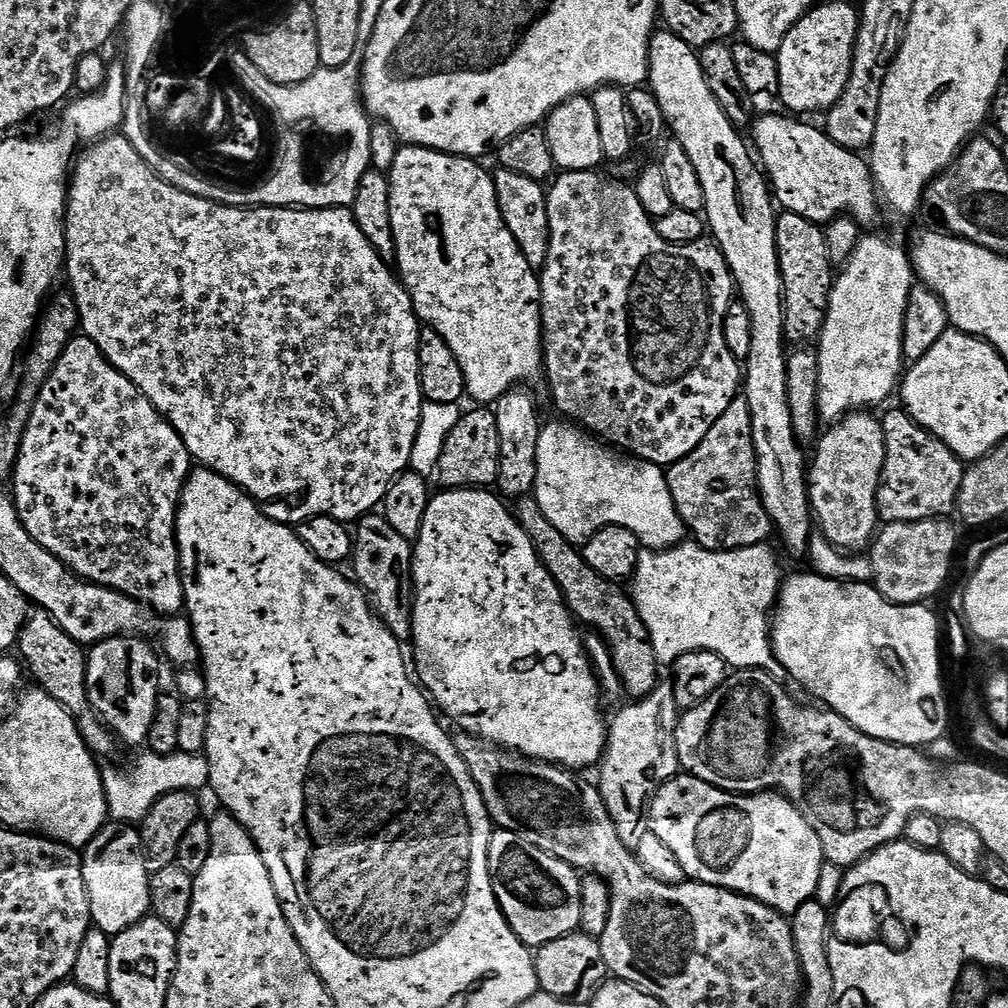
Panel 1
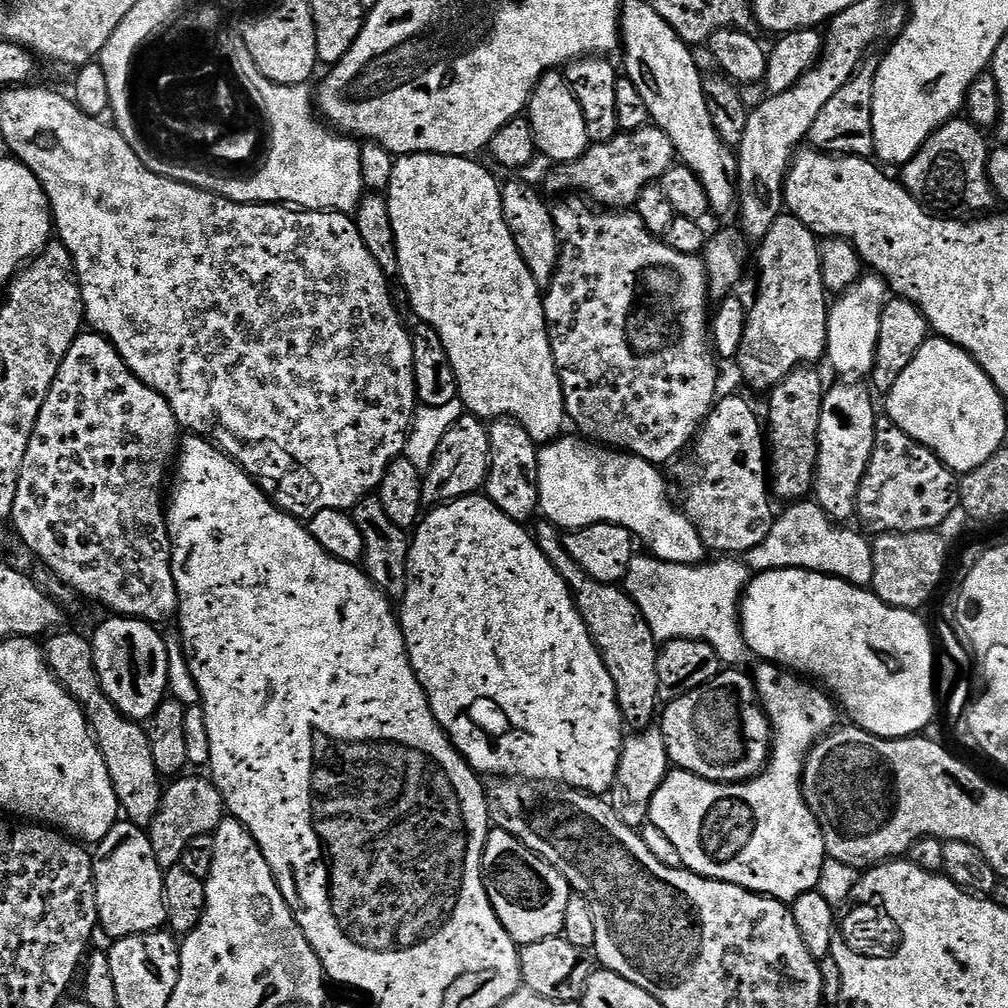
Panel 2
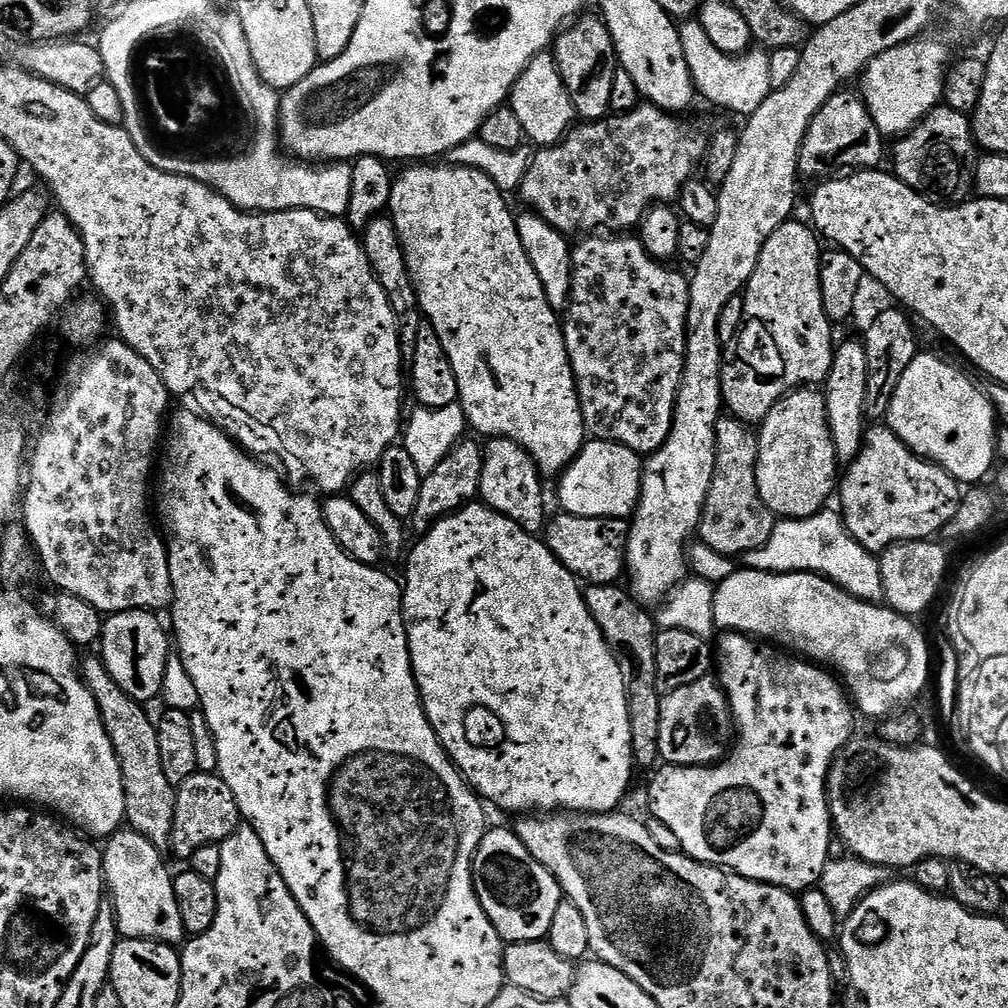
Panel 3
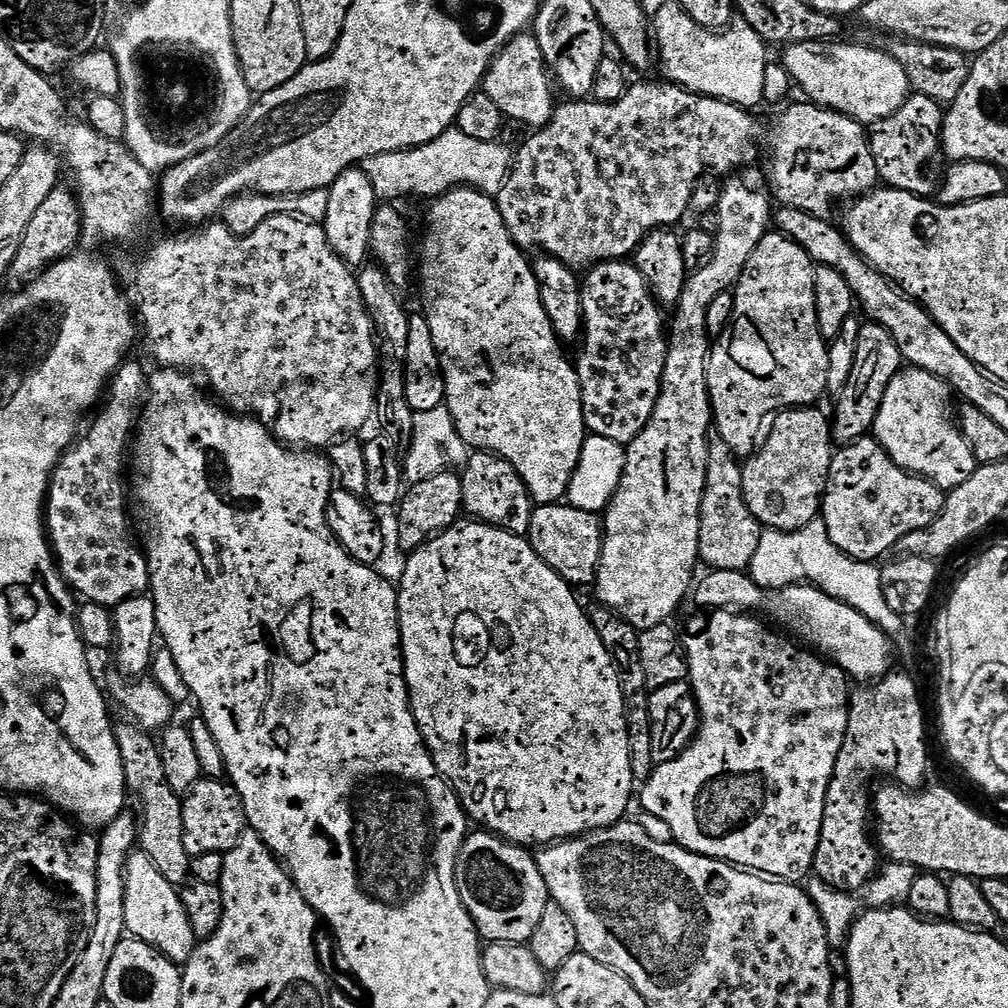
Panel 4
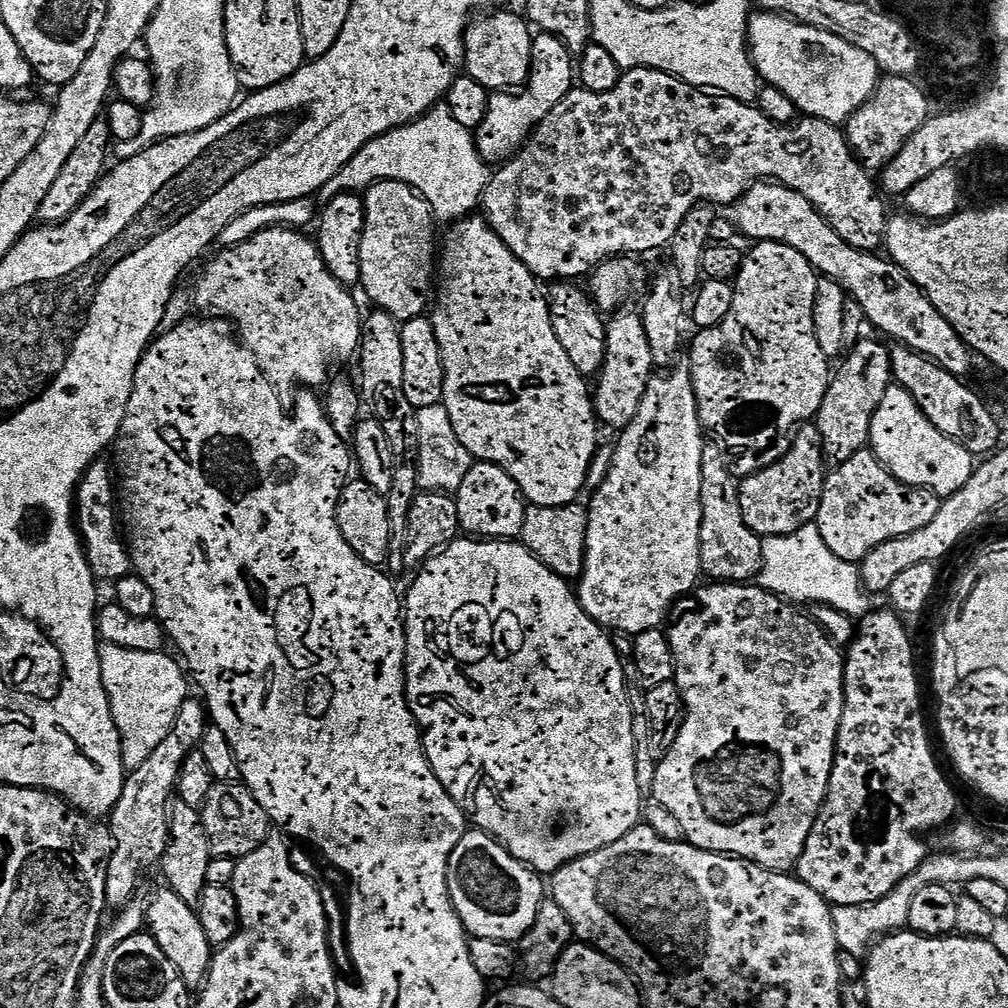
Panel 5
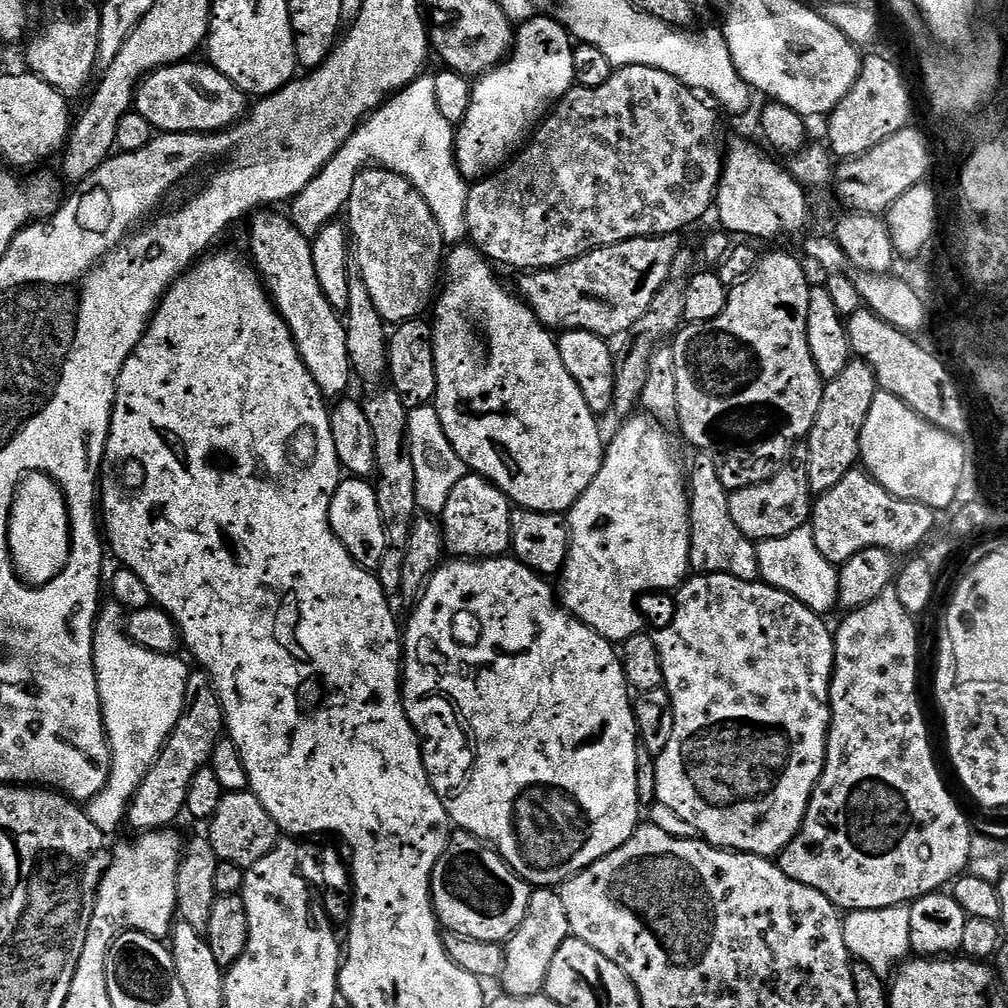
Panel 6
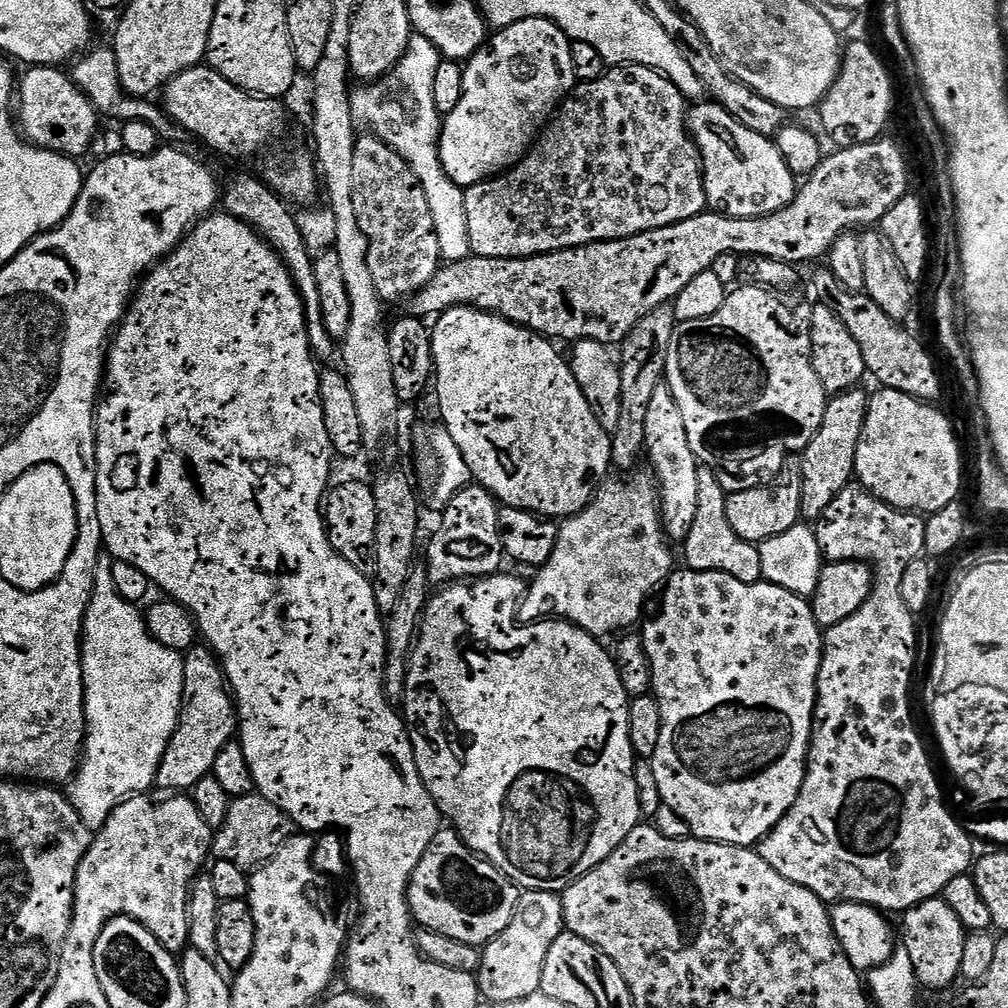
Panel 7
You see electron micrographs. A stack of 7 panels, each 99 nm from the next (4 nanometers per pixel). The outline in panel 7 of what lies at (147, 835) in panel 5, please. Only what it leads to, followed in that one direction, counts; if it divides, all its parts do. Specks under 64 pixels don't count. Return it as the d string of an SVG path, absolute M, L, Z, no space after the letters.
M207 646L190 649L184 656L180 724L174 730L158 766L155 787L168 794L184 794L195 788L202 778L211 776L214 762L222 746L233 743L238 732L236 702L223 671L215 670L214 653Z

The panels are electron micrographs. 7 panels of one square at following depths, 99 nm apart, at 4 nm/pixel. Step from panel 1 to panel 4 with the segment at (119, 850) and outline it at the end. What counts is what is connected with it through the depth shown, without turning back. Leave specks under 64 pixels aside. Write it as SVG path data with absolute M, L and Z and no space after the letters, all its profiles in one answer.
M139 850L133 851L128 857L124 877L127 935L157 948L177 966L187 964L198 941L194 930L190 930L190 918L186 918L186 906L182 906L177 885L166 882L158 866L154 866L147 854Z

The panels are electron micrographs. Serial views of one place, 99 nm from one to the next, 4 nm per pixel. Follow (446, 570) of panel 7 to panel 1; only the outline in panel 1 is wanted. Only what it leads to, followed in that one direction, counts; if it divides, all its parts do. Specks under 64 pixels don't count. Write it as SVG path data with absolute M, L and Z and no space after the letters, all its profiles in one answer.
M523 387L511 388L502 398L496 401L494 411L498 422L500 439L500 473L496 479L501 497L519 498L527 496L536 487L538 474L538 438L542 427L540 412L532 401L532 396Z

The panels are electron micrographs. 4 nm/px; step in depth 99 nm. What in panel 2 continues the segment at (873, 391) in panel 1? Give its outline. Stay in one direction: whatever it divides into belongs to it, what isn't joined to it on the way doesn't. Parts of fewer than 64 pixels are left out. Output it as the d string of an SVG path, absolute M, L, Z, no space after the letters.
M865 274L860 277L860 281L849 288L847 292L839 297L840 300L831 305L828 313L828 350L826 353L827 363L832 363L832 368L836 372L841 372L844 378L864 378L871 373L876 364L876 347L879 342L880 319L885 304L890 299L890 289L879 275Z

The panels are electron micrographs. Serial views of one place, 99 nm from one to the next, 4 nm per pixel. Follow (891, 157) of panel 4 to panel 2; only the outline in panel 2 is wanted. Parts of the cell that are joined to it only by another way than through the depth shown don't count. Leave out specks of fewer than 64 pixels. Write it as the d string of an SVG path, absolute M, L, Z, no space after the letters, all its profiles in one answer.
M957 118L949 120L934 135L927 140L918 150L918 154L914 154L914 158L910 158L908 164L903 165L902 183L904 189L921 202L929 202L928 200L936 200L936 204L940 208L965 208L968 214L988 214L993 211L992 208L998 204L998 197L993 191L992 183L988 180L988 153L990 151L990 143L983 131L977 128L968 118Z

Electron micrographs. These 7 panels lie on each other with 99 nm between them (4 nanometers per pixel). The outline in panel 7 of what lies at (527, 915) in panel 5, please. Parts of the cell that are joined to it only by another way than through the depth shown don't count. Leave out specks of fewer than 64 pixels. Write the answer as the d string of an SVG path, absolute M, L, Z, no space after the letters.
M441 830L430 842L428 853L418 862L408 884L408 905L420 928L438 930L446 938L477 946L487 944L510 926L521 895L521 889L509 876L467 848L454 830Z

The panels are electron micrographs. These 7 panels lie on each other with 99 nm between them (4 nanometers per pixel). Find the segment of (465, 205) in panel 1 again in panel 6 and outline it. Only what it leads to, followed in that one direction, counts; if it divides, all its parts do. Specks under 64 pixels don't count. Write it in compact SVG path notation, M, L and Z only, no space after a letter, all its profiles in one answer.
M464 242L453 247L446 256L446 270L448 266L448 285L436 304L436 321L431 321L432 349L434 350L434 366L436 367L436 399L434 407L438 418L442 422L442 430L446 430L446 438L450 438L450 446L462 458L465 469L471 470L477 476L485 476L491 480L492 485L502 490L512 501L513 505L529 508L535 512L567 513L568 509L582 498L586 486L594 482L594 474L604 461L605 437L600 437L600 424L597 413L586 406L586 398L582 398L582 390L578 390L578 382L570 378L566 366L562 366L562 354L558 354L556 345L557 337L549 329L545 328L535 316L527 304L508 288L504 288L502 281L496 277L497 269L483 256L471 243Z

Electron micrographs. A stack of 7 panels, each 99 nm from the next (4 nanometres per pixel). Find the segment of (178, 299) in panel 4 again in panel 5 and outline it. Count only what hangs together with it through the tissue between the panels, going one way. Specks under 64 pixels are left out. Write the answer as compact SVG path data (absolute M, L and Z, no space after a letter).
M267 228L258 234L254 234L254 238L250 238L246 242L242 242L233 248L225 248L217 251L217 256L209 262L204 268L204 273L196 280L196 304L201 308L201 313L207 314L212 318L219 318L225 322L230 322L234 329L235 335L238 337L241 345L247 351L251 352L256 357L257 361L265 362L264 360L281 360L298 379L301 380L301 385L316 386L312 384L327 385L330 379L331 370L335 364L344 364L348 359L355 357L360 351L360 322L362 319L362 311L356 305L356 300L351 296L349 289L342 283L338 282L338 278L334 278L330 274L330 270L322 262L322 254L319 248L316 247L315 239L304 237L303 231L295 228Z

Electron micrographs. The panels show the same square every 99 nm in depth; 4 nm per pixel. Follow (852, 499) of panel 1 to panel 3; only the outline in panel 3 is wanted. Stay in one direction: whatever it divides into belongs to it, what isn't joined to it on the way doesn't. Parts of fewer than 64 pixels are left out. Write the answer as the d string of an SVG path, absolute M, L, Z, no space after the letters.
M859 339L848 340L845 344L837 343L832 354L832 365L828 371L828 378L822 385L826 398L826 414L830 434L834 438L834 450L837 461L847 466L860 452L864 444L866 431L866 378L868 377L868 359L863 343Z

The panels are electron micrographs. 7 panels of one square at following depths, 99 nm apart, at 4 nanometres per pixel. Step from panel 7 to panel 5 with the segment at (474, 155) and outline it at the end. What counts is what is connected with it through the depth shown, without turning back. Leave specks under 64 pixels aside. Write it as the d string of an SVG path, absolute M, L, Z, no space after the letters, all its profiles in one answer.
M540 32L532 42L532 72L528 75L528 83L523 90L513 94L511 91L498 92L488 97L486 118L482 118L479 128L475 129L476 148L484 163L499 166L516 155L525 144L533 130L537 128L566 98L566 94L574 87L574 56L568 47L557 36L548 32Z

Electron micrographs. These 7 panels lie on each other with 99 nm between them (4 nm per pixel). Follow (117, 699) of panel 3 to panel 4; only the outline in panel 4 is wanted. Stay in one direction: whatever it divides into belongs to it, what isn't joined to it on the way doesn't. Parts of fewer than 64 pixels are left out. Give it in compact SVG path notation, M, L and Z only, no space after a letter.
M135 722L117 723L116 741L122 754L124 767L124 783L127 791L140 796L140 812L138 811L138 848L158 866L162 878L177 886L183 885L189 879L192 871L192 857L186 850L184 831L182 830L181 793L170 790L170 782L166 782L166 774L162 770L160 745L154 739L151 731L145 730Z

